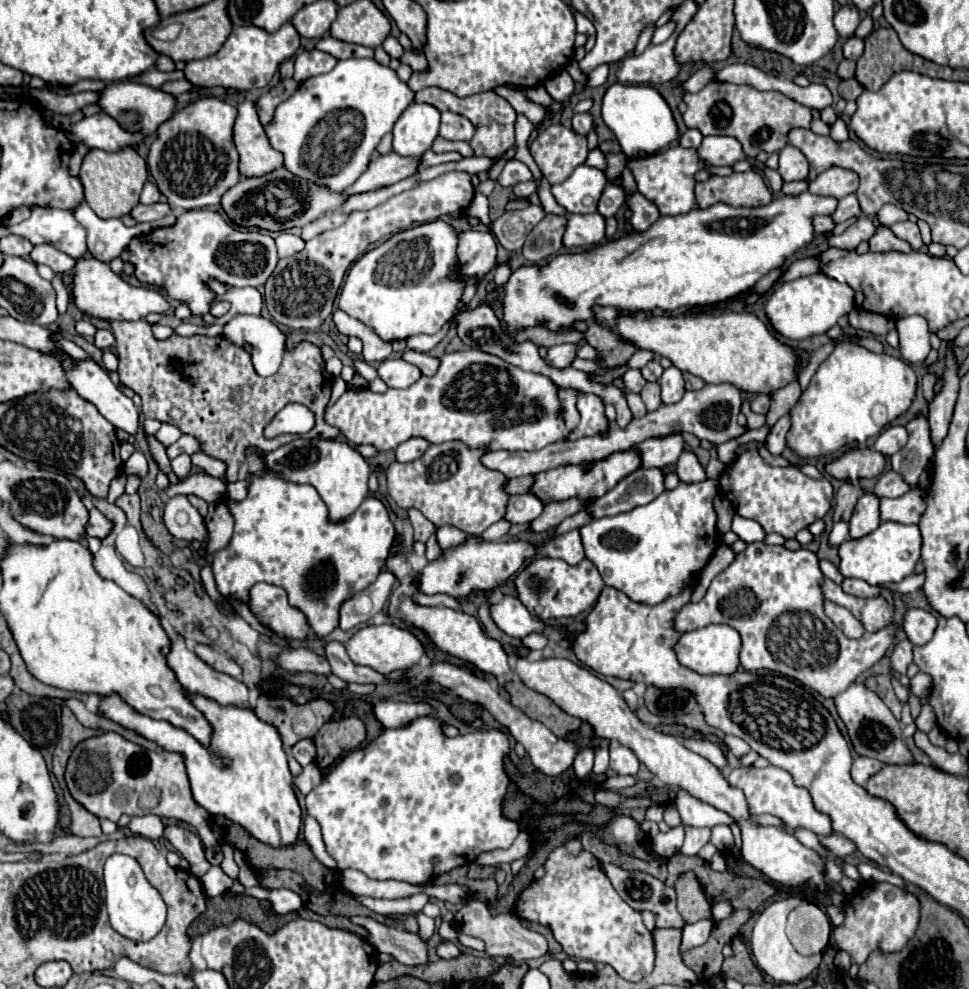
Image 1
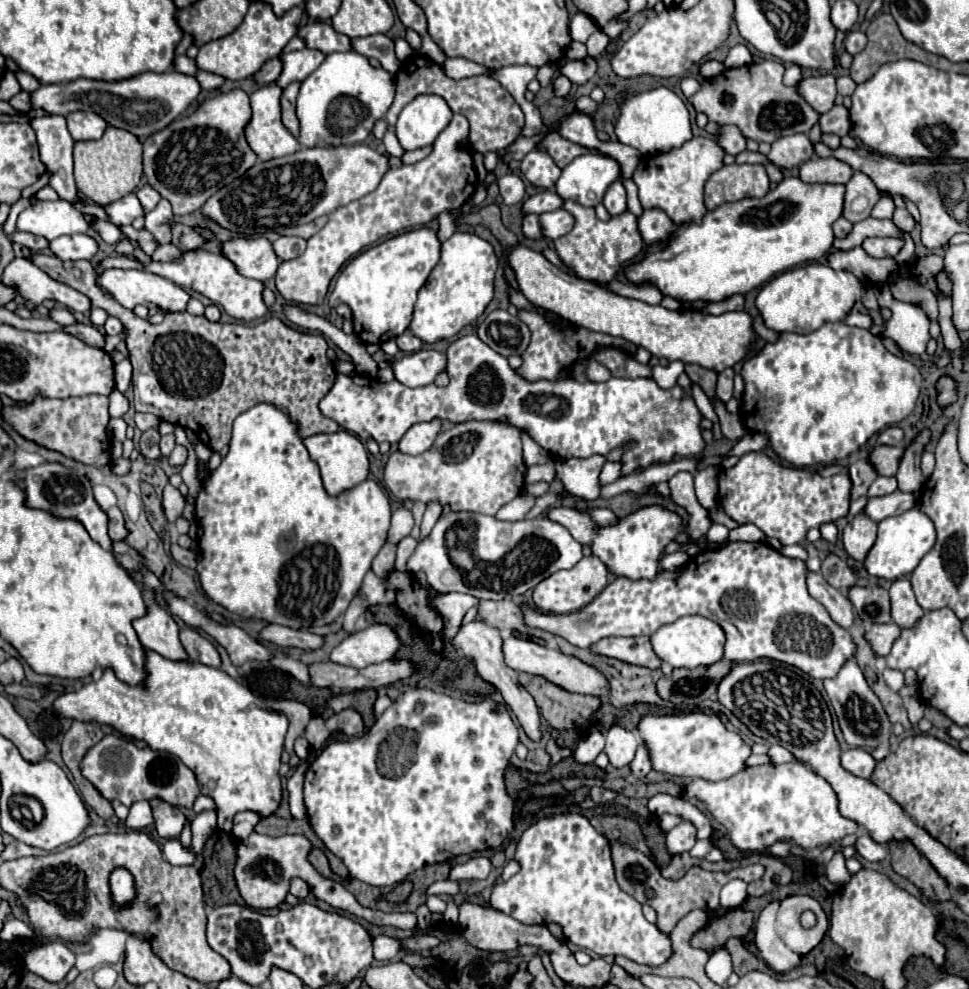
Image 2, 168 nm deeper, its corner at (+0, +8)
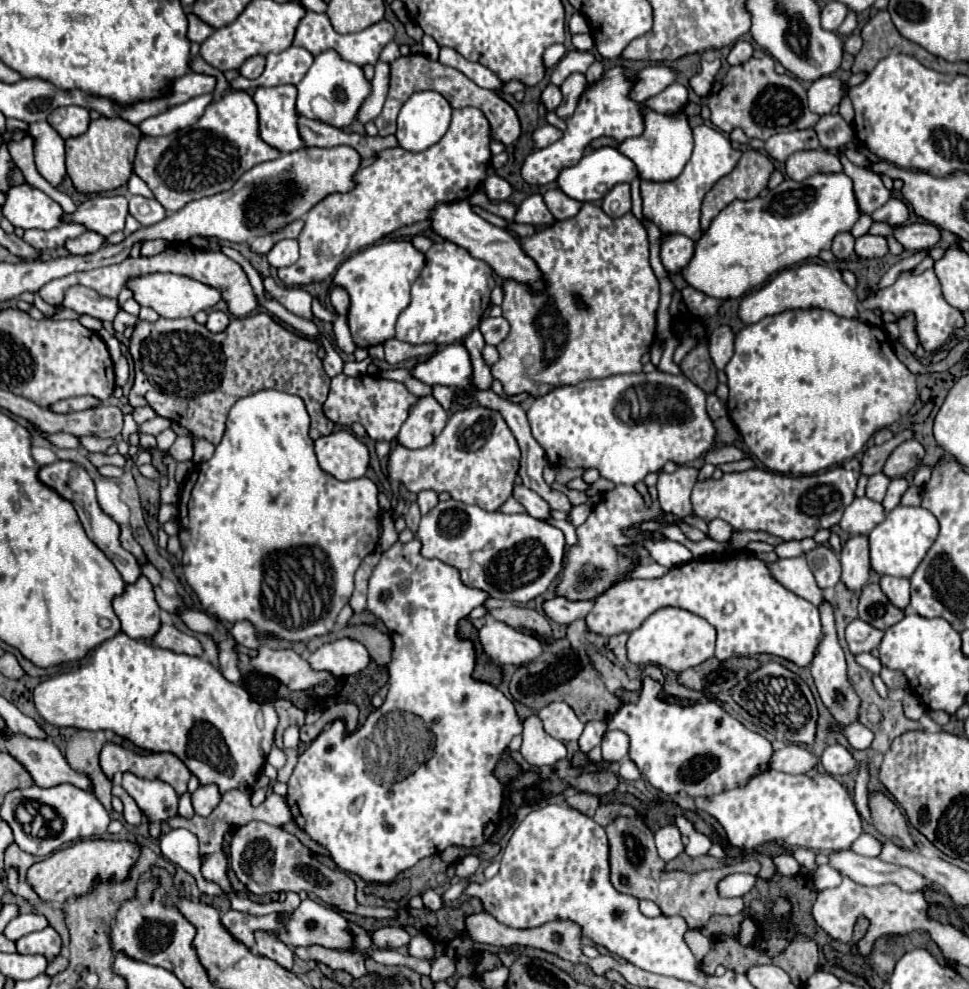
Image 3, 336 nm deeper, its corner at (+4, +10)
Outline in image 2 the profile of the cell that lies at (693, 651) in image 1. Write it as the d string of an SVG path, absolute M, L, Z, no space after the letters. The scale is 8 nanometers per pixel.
M683 616L677 618L673 624L665 624L657 628L657 632L651 634L651 646L659 660L671 668L697 668L697 666L709 666L723 658L723 644L725 644L725 632L721 626L709 618L703 616Z

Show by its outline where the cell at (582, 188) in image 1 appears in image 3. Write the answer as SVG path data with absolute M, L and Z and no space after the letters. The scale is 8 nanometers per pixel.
M605 146L605 148L593 150L591 154L583 156L575 166L563 168L559 172L557 184L573 200L579 200L579 202L595 202L595 200L601 200L615 184L619 184L619 182L631 182L635 176L637 176L635 164L629 158L625 158L617 148Z

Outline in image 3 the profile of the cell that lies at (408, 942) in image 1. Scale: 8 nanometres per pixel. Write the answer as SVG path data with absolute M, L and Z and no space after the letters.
M249 822L241 826L231 840L231 862L237 866L237 878L245 884L251 894L271 894L271 892L309 892L321 902L329 904L341 912L353 912L365 918L397 918L393 908L371 908L361 906L355 900L355 882L341 870L331 870L323 866L315 854L305 848L293 834L271 826L267 822Z

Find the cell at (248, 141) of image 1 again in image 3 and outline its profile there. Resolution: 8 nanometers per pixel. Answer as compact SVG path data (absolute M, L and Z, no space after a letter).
M291 84L257 88L253 100L259 110L259 136L279 152L293 152L303 146L297 130L297 90Z

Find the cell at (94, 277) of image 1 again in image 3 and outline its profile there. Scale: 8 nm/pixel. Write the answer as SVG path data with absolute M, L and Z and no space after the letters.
M141 274L133 276L127 280L127 288L133 292L133 298L141 306L153 308L159 316L163 318L185 318L185 316L195 316L199 310L207 310L215 306L221 300L219 290L205 286L201 282L195 282L187 276L177 276L177 274Z

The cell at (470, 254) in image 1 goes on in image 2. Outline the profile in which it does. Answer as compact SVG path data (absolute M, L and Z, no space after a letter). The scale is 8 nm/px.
M455 232L441 244L441 258L433 268L427 284L419 290L417 304L409 332L425 344L457 336L463 328L471 326L493 300L493 280L499 260L491 244L475 234Z

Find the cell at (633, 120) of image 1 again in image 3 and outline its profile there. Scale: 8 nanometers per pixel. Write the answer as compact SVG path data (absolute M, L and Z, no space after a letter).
M643 108L641 116L643 116L643 124L645 124L643 134L625 138L623 142L617 144L617 150L635 162L639 176L645 180L665 182L665 180L677 178L681 174L683 166L687 164L687 160L691 158L691 150L693 150L693 134L691 134L685 112L679 110L673 114L659 114L651 108Z

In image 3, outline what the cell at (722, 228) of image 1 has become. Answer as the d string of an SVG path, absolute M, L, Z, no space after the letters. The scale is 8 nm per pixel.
M843 172L815 174L803 182L785 178L767 196L735 200L721 210L695 242L695 252L681 276L707 296L721 300L739 298L747 290L761 286L771 274L807 258L817 258L821 250L831 248L835 234L851 230L859 214L853 182Z

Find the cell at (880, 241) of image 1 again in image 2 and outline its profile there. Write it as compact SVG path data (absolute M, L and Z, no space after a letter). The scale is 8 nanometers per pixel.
M867 238L863 242L863 250L873 258L887 258L897 256L897 252L903 248L901 238Z

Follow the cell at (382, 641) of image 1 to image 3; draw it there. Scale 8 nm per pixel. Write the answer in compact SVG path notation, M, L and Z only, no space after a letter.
M339 638L335 642L323 644L313 654L305 656L313 670L329 670L333 676L353 676L361 672L369 662L369 650L351 638Z

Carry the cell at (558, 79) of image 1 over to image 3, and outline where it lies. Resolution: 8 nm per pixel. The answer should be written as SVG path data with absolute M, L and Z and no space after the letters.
M549 84L549 86L543 90L541 100L543 100L543 104L545 104L547 110L555 110L555 108L561 104L561 90L559 90L559 86Z

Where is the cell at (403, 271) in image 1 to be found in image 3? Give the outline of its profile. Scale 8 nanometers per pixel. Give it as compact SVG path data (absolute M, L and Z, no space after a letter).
M387 240L381 244L373 244L357 254L353 254L351 258L347 258L335 272L333 280L331 280L330 289L339 286L345 288L349 298L351 298L351 306L349 306L349 330L353 336L353 342L361 348L369 348L375 344L383 344L389 338L395 336L395 322L399 318L399 314L405 310L405 306L409 306L409 288L415 282L415 278L421 274L425 266L425 254L419 252L411 240Z

